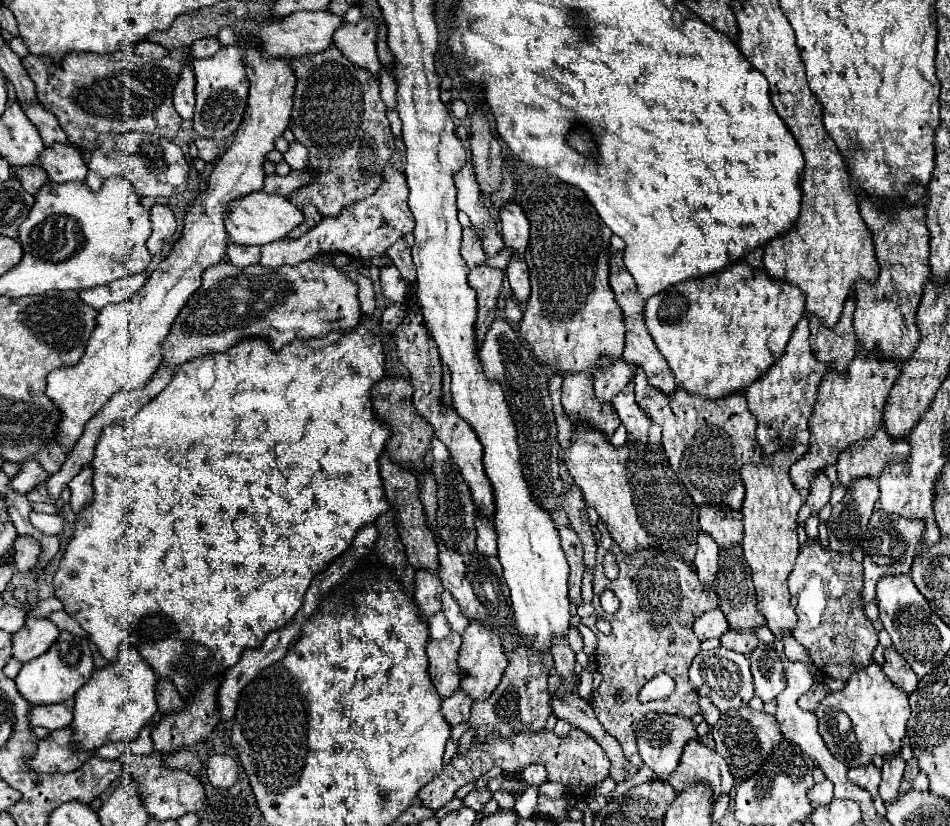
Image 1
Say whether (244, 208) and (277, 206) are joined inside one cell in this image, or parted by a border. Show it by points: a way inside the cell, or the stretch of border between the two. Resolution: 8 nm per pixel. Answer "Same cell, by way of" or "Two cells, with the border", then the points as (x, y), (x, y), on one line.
Same cell, by way of (260, 211)

